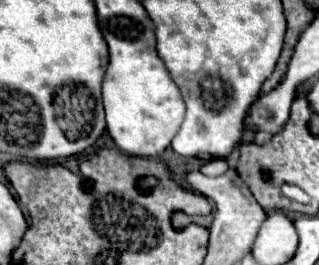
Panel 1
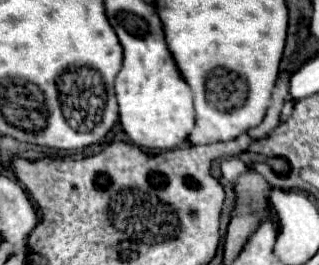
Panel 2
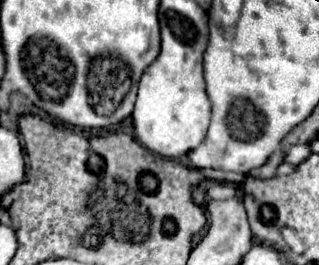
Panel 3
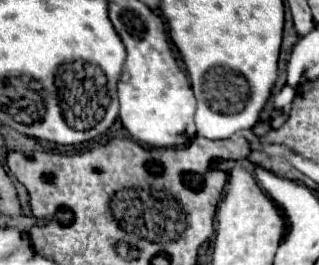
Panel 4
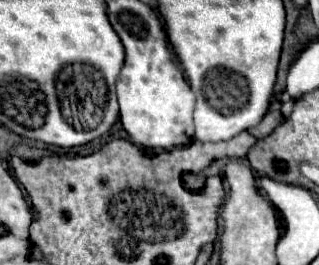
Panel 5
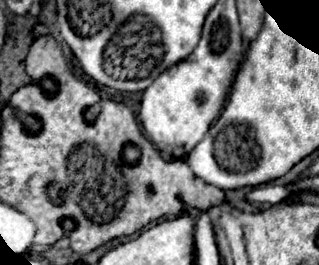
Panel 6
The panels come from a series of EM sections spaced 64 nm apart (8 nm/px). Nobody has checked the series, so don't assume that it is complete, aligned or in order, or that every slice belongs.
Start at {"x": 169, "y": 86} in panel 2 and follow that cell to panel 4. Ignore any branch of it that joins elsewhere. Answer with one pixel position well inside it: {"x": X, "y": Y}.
{"x": 156, "y": 101}

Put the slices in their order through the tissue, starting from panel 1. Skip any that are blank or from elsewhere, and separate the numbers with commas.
1, 3, 2, 5, 4, 6

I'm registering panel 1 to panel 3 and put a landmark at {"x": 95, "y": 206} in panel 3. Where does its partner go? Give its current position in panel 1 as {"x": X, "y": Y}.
{"x": 102, "y": 226}

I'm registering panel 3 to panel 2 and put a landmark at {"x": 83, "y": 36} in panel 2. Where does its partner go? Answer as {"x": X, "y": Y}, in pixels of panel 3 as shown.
{"x": 130, "y": 21}

